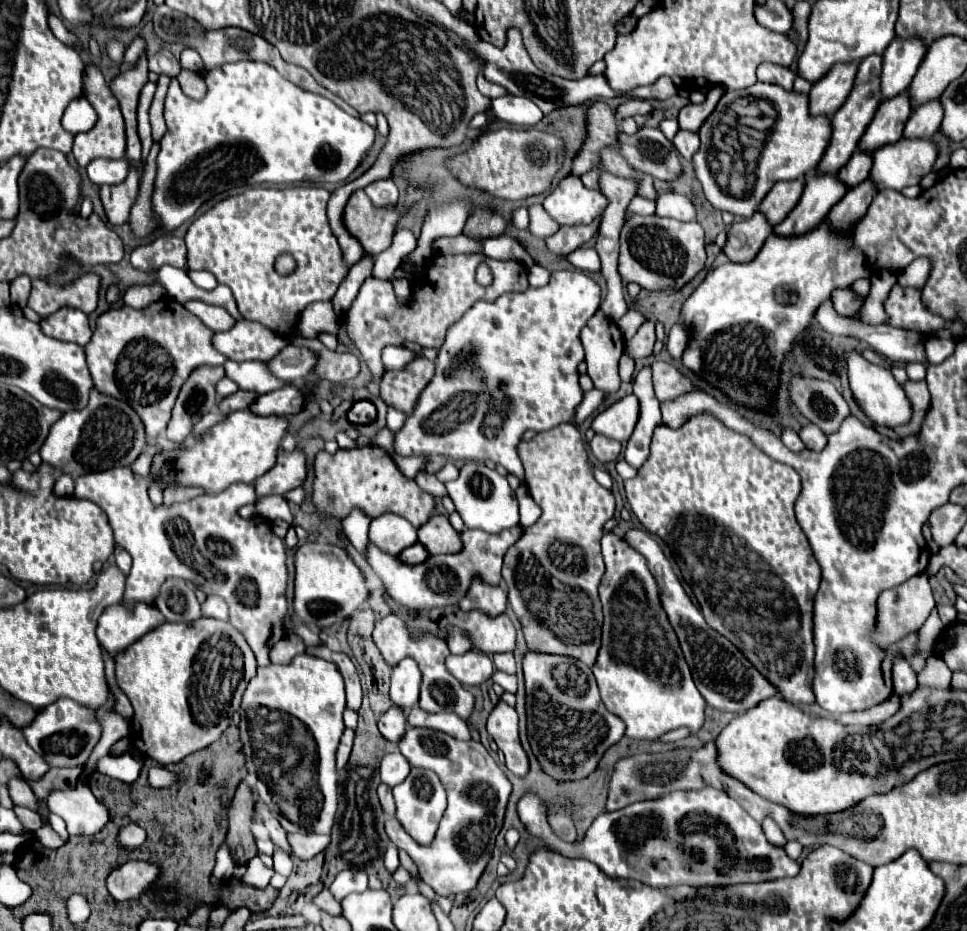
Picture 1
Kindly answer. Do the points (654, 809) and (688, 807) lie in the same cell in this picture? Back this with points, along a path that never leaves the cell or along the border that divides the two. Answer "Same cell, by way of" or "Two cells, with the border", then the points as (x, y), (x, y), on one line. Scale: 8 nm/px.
Same cell, by way of (681, 804)

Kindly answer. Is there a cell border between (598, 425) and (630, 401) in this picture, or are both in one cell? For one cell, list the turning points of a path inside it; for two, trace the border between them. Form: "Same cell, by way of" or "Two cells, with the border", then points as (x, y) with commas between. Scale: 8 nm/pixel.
Same cell, by way of (613, 411)

